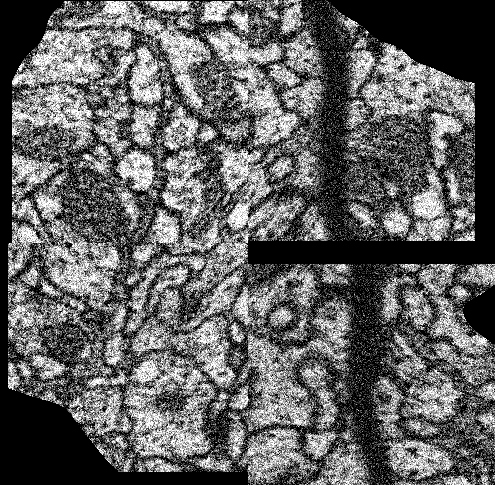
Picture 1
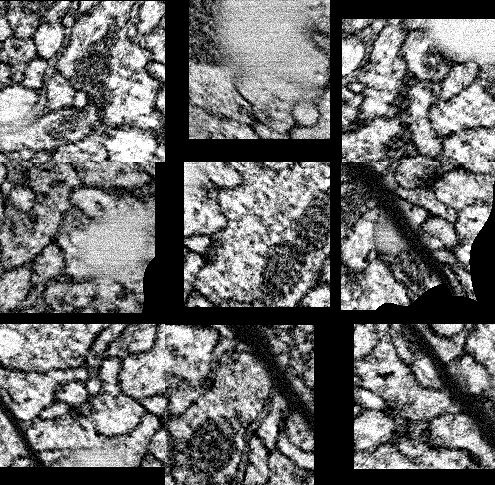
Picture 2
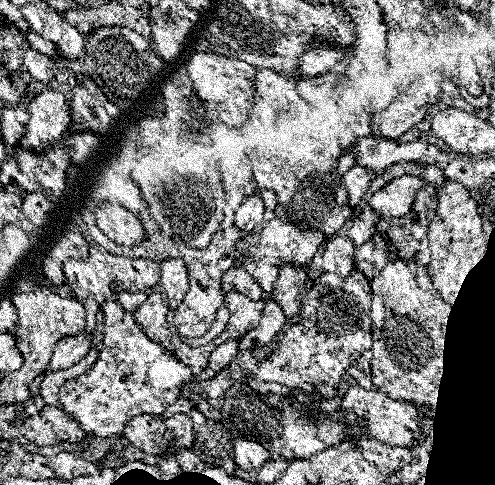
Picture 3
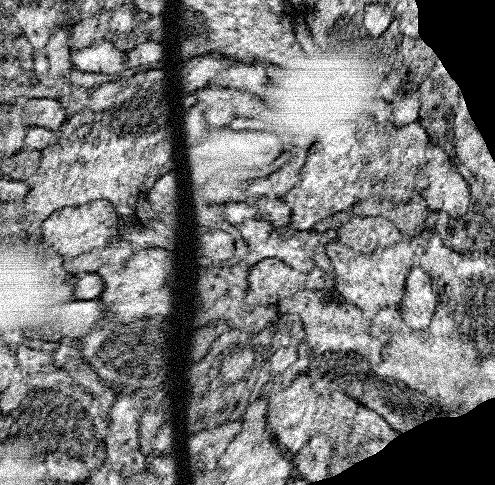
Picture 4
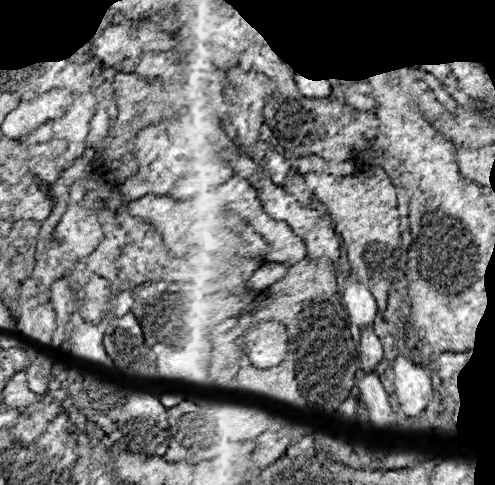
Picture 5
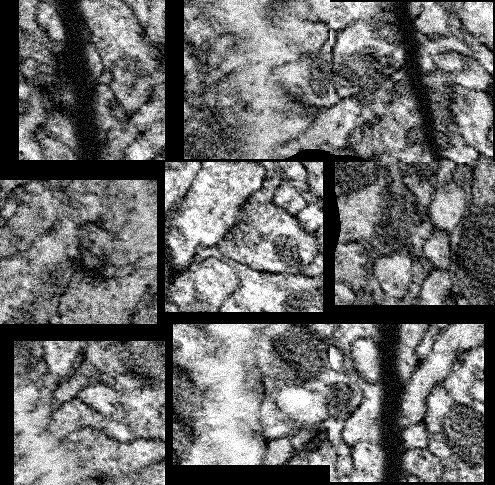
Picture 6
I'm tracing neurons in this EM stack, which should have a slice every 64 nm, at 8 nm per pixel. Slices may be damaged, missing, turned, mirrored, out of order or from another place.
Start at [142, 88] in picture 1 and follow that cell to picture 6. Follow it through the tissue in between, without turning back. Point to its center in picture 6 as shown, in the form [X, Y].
[435, 290]

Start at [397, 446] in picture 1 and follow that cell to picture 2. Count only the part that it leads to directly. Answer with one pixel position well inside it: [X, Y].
[103, 167]

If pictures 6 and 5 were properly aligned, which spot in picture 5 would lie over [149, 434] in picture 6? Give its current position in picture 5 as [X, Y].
[157, 190]

